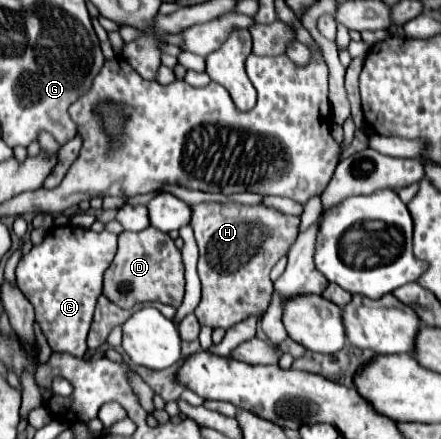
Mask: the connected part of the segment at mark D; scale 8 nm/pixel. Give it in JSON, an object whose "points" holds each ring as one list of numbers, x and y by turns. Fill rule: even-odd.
{"points":[[154,228,118,234,118,252,104,274,102,294,124,310,142,302,162,302,178,308,184,298,184,266,174,240]]}

